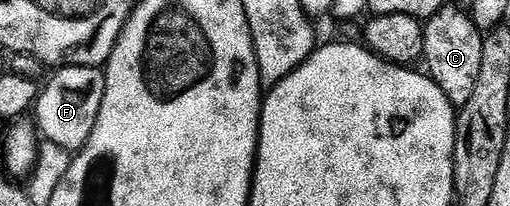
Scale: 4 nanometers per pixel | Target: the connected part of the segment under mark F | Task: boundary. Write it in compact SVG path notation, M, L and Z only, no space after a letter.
M63 67L51 73L52 81L43 85L34 105L34 120L44 140L54 142L73 154L86 146L98 114L102 110L102 98L106 90L104 68Z

